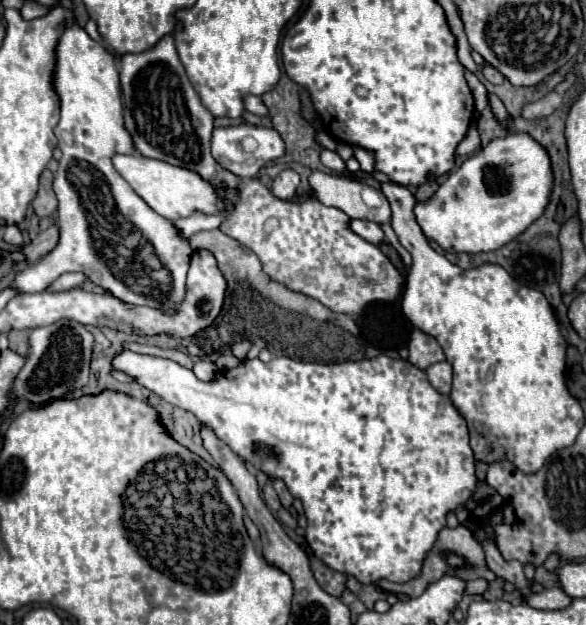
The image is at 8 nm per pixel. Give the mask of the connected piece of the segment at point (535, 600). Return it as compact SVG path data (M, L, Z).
M549 587L549 589L543 589L539 593L533 593L527 597L527 599L519 599L531 607L537 607L537 609L553 609L553 607L565 607L565 603L569 603L569 595L565 595L559 587Z

